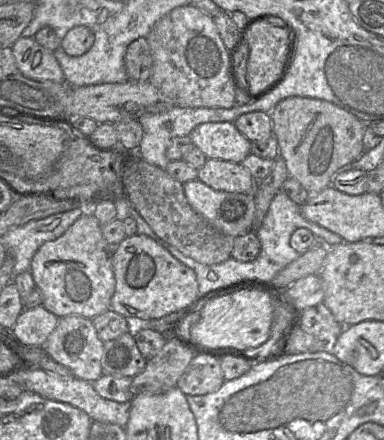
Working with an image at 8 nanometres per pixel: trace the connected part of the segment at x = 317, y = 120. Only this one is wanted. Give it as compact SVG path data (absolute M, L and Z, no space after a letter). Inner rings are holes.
M289 97L282 100L270 116L279 156L286 163L289 177L296 179L309 195L330 186L339 170L352 164L365 152L363 136L368 124L331 102Z

